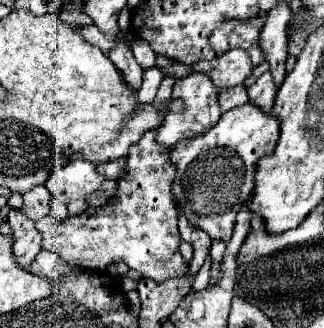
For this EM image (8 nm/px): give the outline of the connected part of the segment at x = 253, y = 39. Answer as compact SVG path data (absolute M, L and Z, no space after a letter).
M256 17L246 23L240 21L224 21L210 37L210 45L216 51L216 55L228 53L228 49L244 49L250 55L250 61L254 67L258 67L264 61L264 53L258 47L260 29L264 27L264 19Z

